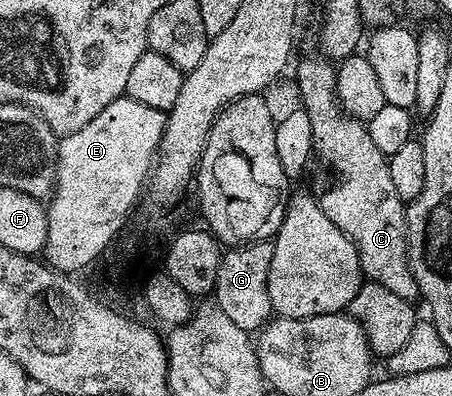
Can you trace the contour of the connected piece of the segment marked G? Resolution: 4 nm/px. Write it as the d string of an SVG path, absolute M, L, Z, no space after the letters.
M271 241L250 242L247 246L234 246L225 249L220 255L218 280L214 291L215 305L230 316L233 324L249 332L261 329L273 317L270 304L270 260L274 260L274 248Z

